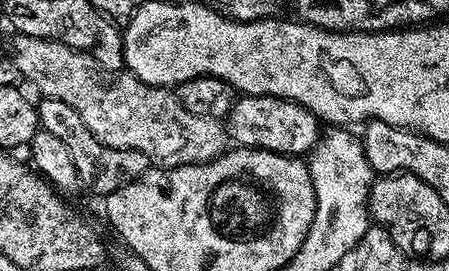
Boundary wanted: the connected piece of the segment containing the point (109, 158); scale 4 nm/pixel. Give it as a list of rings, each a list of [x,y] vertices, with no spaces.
[[[43,98],[38,101],[37,107],[40,128],[49,130],[49,134],[54,134],[56,138],[61,138],[61,142],[65,142],[69,158],[73,158],[73,166],[77,166],[82,187],[92,188],[99,198],[113,194],[113,190],[121,190],[121,186],[129,186],[129,182],[141,178],[141,174],[145,174],[147,169],[152,167],[151,160],[137,150],[121,150],[102,144],[91,133],[89,126],[81,122],[81,114],[77,114],[73,106],[65,106],[65,102]]]

